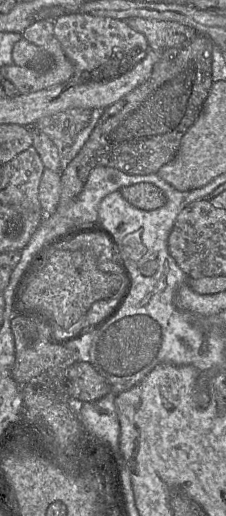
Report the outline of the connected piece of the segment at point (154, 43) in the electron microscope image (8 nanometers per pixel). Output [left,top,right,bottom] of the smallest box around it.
[125,17,198,51]

